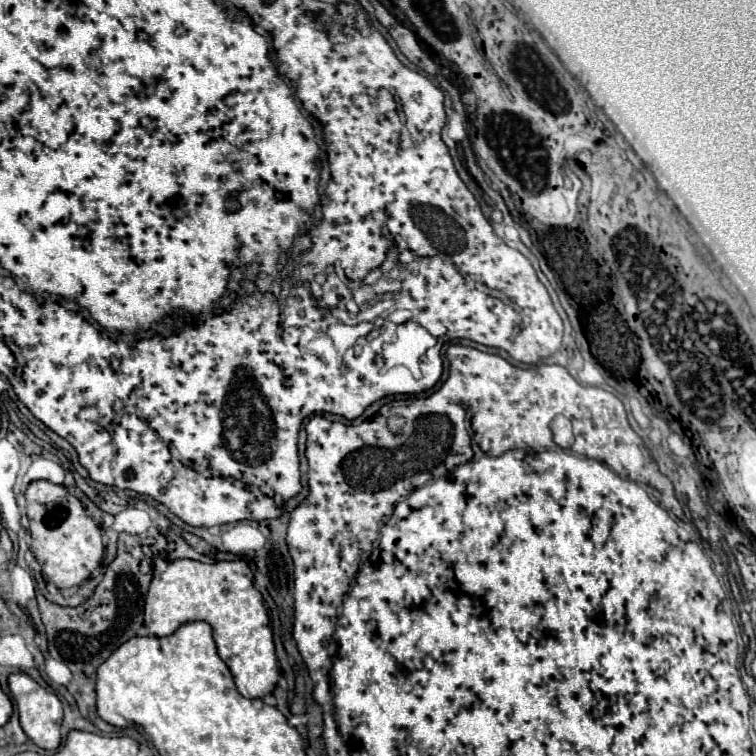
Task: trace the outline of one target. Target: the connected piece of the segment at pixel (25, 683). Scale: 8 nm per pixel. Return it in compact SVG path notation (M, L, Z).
M15 672L9 676L9 690L13 700L17 702L19 708L19 720L21 720L21 728L23 732L43 750L57 750L59 742L61 742L61 734L59 734L59 726L63 720L63 704L61 700L45 690L43 686L39 686L31 676L27 676L25 672Z

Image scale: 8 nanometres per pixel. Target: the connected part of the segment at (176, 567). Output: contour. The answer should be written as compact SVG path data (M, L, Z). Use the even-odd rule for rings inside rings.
M177 560L177 562L171 562L163 574L151 580L151 586L145 595L143 623L149 631L148 636L171 636L181 624L193 622L193 620L205 620L213 626L217 652L221 660L229 666L235 678L235 686L245 698L265 698L267 694L273 692L279 678L273 632L269 626L267 610L263 606L263 596L253 586L253 572L249 570L245 560L213 562L213 564L203 564L195 560Z

